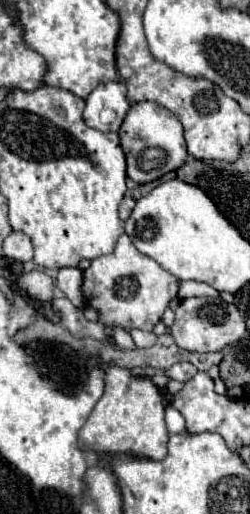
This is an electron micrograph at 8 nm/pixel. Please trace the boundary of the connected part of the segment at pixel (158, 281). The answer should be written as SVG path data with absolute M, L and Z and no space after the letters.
M126 234L118 238L112 254L94 258L82 272L82 294L86 306L98 312L98 322L102 326L120 326L126 332L130 332L130 328L150 332L160 322L170 300L176 298L178 288L180 280L166 272L150 256L138 252Z

